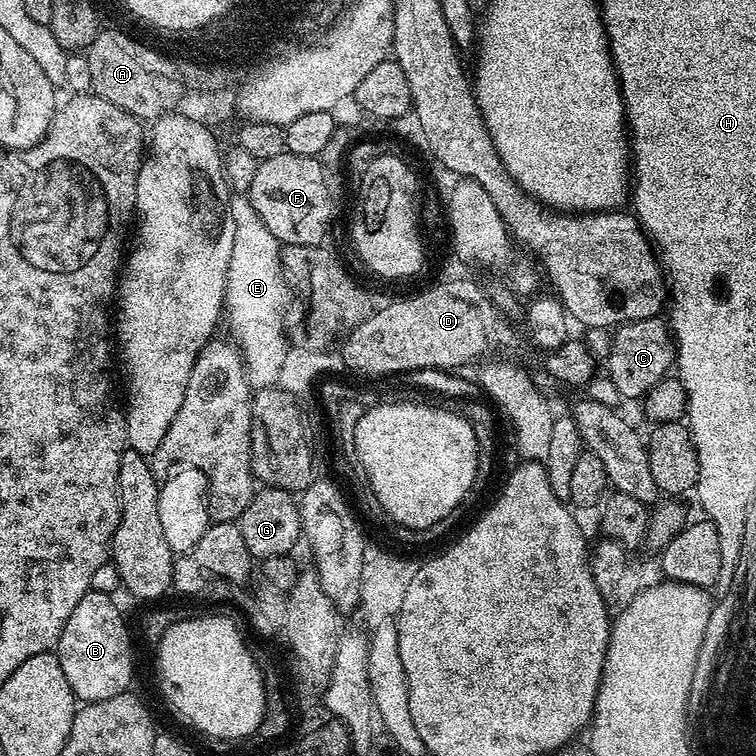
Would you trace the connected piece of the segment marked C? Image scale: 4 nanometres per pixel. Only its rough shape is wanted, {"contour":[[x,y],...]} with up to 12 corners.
{"contour":[[663,319],[619,325],[606,348],[625,401],[639,401],[673,371]]}

